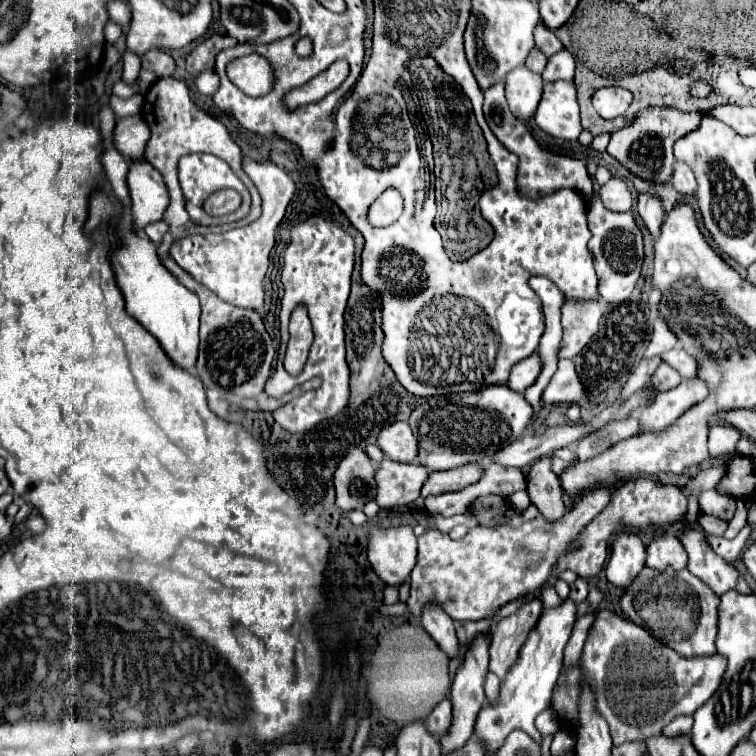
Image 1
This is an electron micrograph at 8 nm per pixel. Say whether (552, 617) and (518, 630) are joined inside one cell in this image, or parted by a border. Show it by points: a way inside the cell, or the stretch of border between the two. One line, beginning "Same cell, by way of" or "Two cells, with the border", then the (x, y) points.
Two cells, with the border (510, 669), (517, 661), (520, 649), (525, 644), (527, 636), (531, 633), (531, 628), (538, 623), (539, 616), (541, 616), (544, 608)

